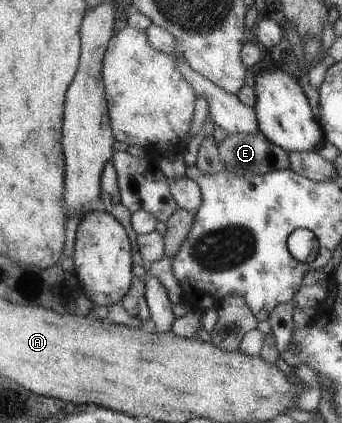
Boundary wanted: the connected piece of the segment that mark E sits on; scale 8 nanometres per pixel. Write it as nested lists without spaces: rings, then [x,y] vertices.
[[[261,132],[227,134],[217,143],[223,170],[233,175],[252,176],[287,169],[287,152],[273,145]]]

